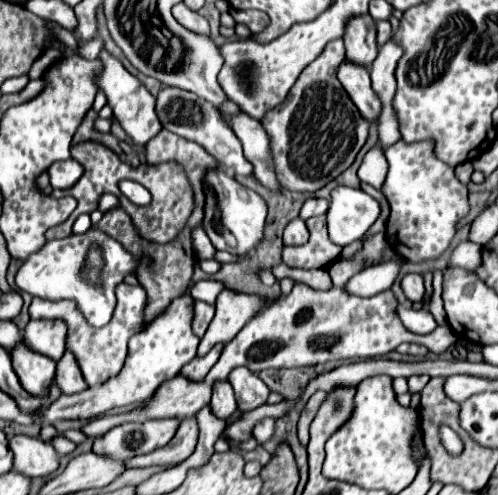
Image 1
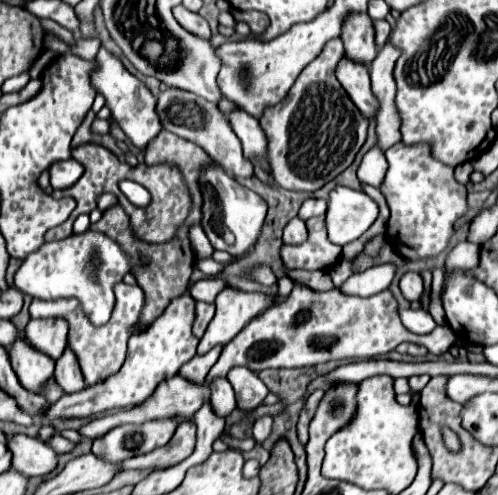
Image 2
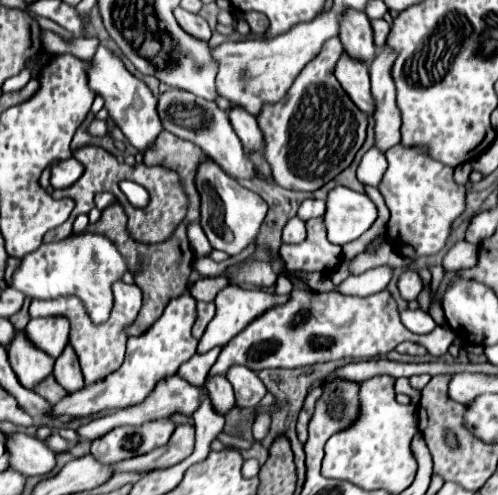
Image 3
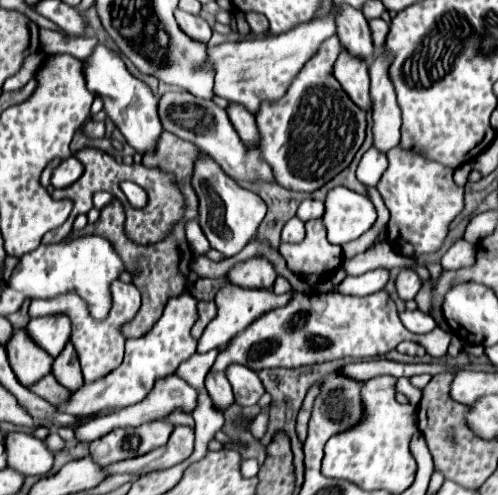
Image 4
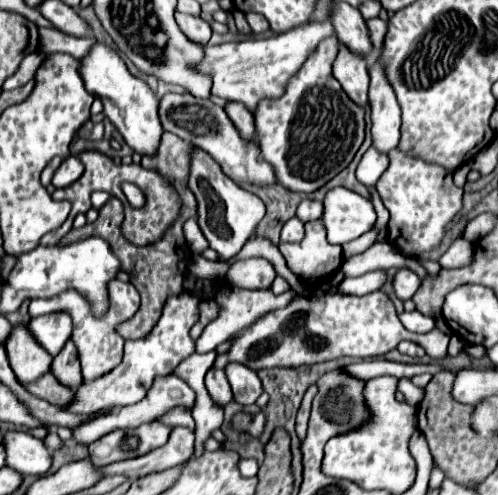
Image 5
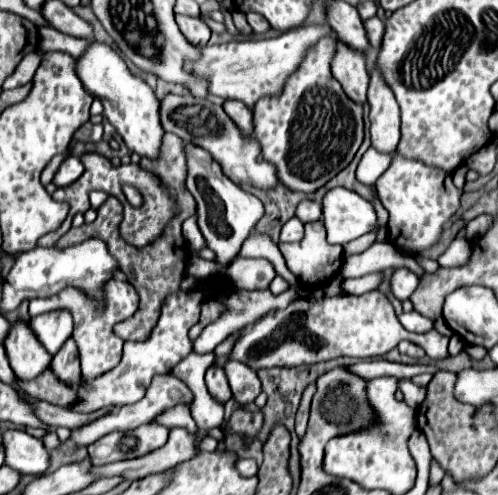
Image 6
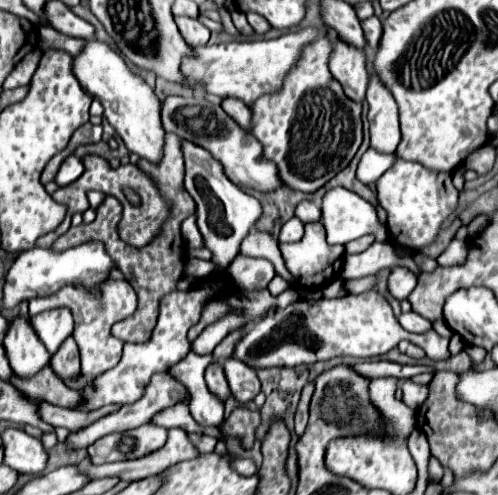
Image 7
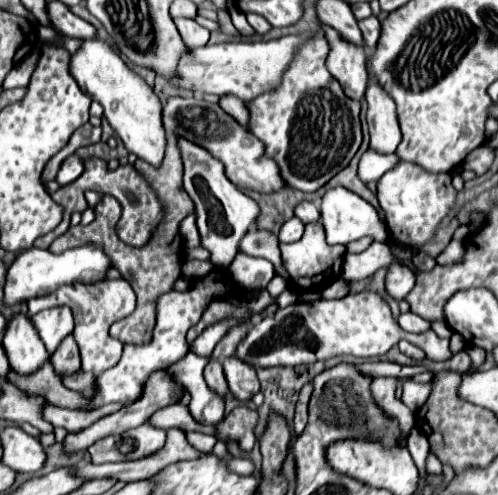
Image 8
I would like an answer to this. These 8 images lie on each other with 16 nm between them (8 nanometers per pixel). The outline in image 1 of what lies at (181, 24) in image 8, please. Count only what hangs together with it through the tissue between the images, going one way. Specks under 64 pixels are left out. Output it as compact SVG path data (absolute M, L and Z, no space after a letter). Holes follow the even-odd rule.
M184 2L176 4L176 6L172 8L172 14L176 16L176 20L178 20L184 28L188 28L188 30L192 30L192 32L204 32L204 34L210 34L210 28L208 28L206 18L198 16L198 12L192 12Z

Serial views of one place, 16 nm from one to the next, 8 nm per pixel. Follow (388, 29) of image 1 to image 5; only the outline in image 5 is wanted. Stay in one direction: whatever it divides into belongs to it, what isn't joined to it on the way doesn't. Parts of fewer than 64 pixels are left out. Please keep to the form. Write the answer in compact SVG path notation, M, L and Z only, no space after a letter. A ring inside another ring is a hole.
M380 18L376 20L368 20L368 28L372 32L372 44L374 44L374 56L380 56L382 48L384 48L384 36L388 32L388 24Z

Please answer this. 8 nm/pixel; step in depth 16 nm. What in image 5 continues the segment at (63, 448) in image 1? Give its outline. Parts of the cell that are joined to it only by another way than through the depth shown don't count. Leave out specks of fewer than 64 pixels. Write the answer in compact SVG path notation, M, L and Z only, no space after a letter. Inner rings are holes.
M52 426L52 428L50 428L48 436L44 438L44 444L46 444L46 448L48 448L48 450L52 450L52 452L64 446L64 442L60 440L60 436L58 436L58 432L56 432L56 426Z

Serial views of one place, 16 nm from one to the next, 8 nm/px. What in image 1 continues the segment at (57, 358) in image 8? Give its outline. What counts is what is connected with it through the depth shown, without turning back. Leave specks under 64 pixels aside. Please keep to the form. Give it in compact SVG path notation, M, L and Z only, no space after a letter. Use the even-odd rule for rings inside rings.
M66 350L66 356L62 360L58 360L56 386L62 390L62 394L68 394L68 396L84 392L88 388L72 352L68 352L68 350Z

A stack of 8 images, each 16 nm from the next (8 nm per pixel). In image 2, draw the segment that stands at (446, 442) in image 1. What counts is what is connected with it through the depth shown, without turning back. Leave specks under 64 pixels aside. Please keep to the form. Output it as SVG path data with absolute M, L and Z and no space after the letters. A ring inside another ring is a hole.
M450 428L442 430L442 440L444 440L444 444L446 444L446 448L450 452L460 452L460 440L458 440L458 436Z

